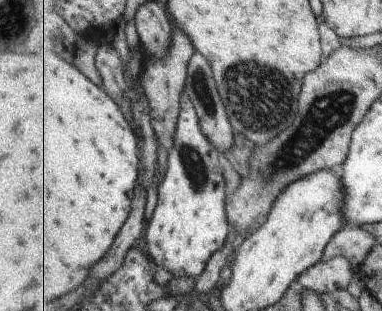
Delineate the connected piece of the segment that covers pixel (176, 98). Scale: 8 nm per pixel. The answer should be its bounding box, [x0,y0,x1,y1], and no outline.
[143,25,196,151]

